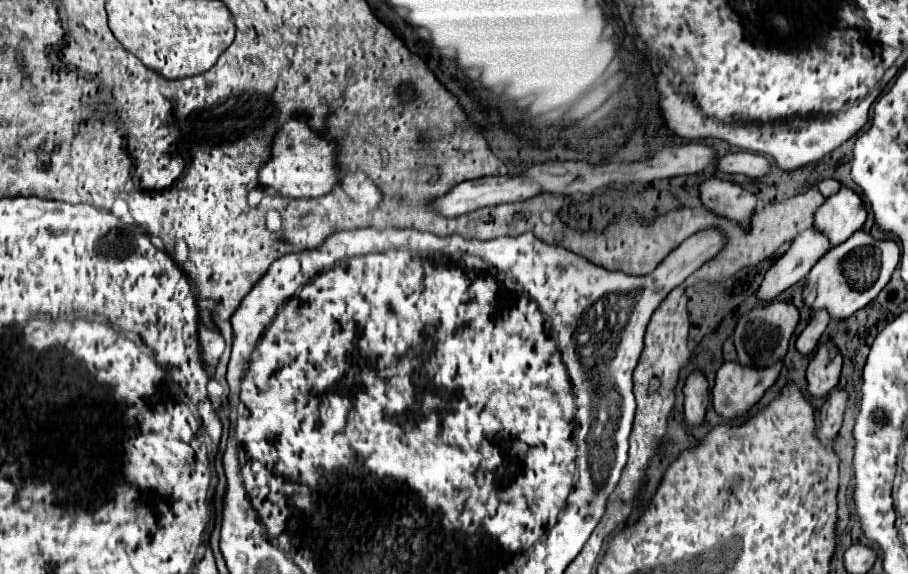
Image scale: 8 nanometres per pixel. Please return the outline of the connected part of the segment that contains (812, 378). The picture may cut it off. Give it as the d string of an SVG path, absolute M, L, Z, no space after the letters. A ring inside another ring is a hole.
M830 341L820 343L806 373L810 395L826 397L838 385L840 371L842 371L840 349Z

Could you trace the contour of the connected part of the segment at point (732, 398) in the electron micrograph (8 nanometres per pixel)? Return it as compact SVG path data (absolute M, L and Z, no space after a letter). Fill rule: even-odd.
M732 361L724 363L716 373L716 385L712 389L716 413L720 413L726 419L744 415L776 381L780 367L782 361L768 369L752 369L748 365Z

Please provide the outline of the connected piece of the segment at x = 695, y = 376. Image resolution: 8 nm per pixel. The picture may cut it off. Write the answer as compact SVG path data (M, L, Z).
M700 371L690 373L682 393L684 393L684 415L686 415L686 421L690 425L700 425L702 419L704 419L704 413L706 413L706 405L710 403L706 377Z

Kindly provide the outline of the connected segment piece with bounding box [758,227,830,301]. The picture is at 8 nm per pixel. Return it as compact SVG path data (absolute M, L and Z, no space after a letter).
M810 227L802 235L796 235L790 249L774 261L774 265L766 271L766 277L758 289L762 301L772 301L790 285L798 283L806 277L816 265L816 261L830 249L830 241L824 233L818 233L816 227Z

